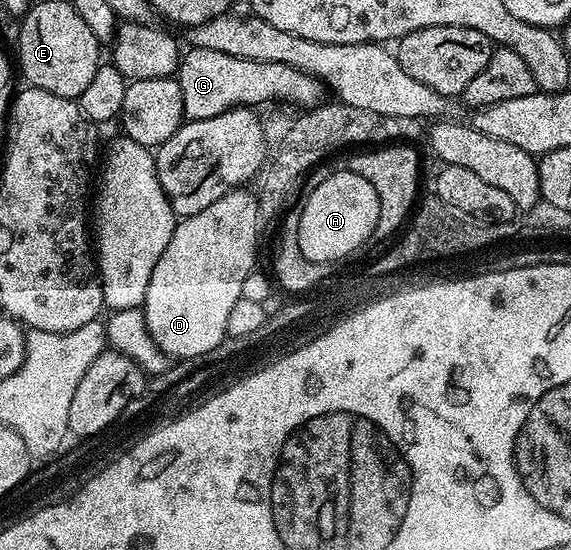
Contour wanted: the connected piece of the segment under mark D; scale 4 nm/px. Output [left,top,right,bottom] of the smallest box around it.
[141,187,261,359]

